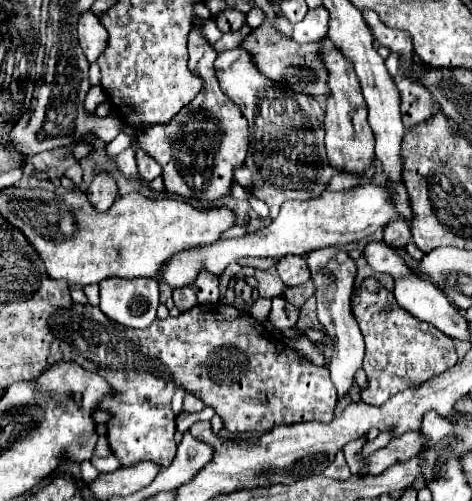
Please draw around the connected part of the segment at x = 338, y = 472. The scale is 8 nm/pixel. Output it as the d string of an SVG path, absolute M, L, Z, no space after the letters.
M338 454L336 460L332 462L330 468L324 470L324 476L330 476L334 480L346 480L350 476L350 470L346 466L346 460L344 460L344 454Z

